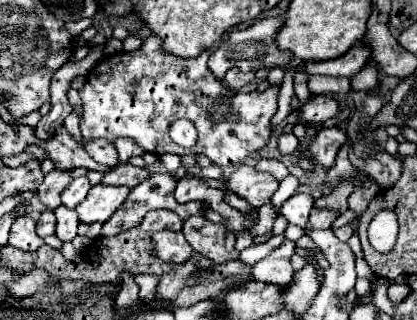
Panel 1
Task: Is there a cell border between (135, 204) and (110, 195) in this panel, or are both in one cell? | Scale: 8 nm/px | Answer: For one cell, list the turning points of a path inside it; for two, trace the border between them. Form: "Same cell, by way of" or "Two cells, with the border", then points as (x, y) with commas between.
Two cells, with the border (103, 224), (108, 222), (109, 218), (112, 218), (113, 214), (124, 205), (125, 200), (130, 194), (130, 189)

